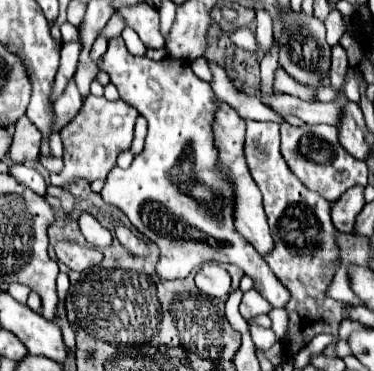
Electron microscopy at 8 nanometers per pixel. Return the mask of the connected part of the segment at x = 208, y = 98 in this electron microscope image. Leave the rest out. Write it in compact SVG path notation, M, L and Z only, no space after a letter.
M113 37L109 41L109 47L105 55L97 61L97 65L101 71L109 73L111 83L119 91L119 97L131 107L135 107L139 115L143 115L149 123L149 133L145 139L143 153L139 153L133 159L129 169L111 169L99 195L107 205L115 205L117 209L121 209L137 231L141 231L145 237L149 237L153 243L159 245L161 257L157 263L157 273L163 279L177 279L177 277L187 277L191 269L207 261L231 263L241 267L245 275L253 279L255 289L273 307L283 307L285 299L289 299L289 291L285 291L285 287L277 283L265 259L233 227L233 191L225 175L213 171L213 163L217 163L217 149L213 147L213 131L211 131L213 111L215 111L215 103L213 103L215 95L211 91L211 85L195 77L195 73L189 67L189 61L185 59L165 57L161 61L151 61L147 57L131 55L123 43L123 37Z

